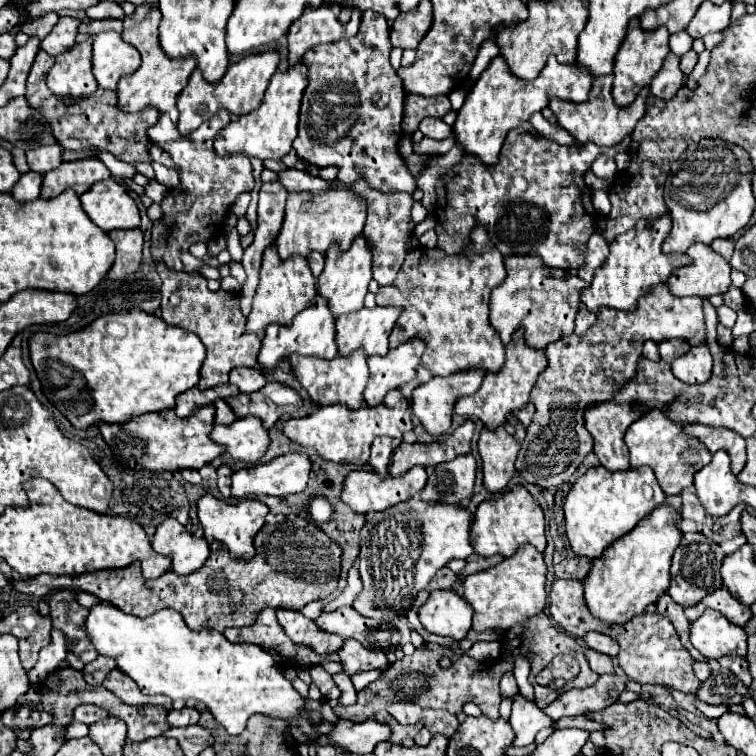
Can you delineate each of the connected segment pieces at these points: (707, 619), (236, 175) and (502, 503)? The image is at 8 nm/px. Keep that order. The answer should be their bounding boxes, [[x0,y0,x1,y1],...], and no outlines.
[[690,609,746,659],[148,111,254,271],[470,487,546,557]]

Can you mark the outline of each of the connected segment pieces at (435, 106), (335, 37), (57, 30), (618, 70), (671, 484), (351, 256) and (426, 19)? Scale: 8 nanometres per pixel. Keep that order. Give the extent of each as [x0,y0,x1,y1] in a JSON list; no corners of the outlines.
[[404,95,450,133],[288,3,360,65],[40,17,82,57],[612,19,670,107],[624,409,712,497],[316,235,372,317],[392,1,432,49]]

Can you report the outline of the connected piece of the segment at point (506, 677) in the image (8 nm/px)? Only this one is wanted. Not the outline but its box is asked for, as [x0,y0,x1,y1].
[500,673,518,699]

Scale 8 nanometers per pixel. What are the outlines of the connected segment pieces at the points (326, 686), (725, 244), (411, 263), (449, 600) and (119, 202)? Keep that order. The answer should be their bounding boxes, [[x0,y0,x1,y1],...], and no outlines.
[[310,667,340,699],[710,239,734,262],[376,227,506,383],[418,589,472,639],[80,179,140,233]]

